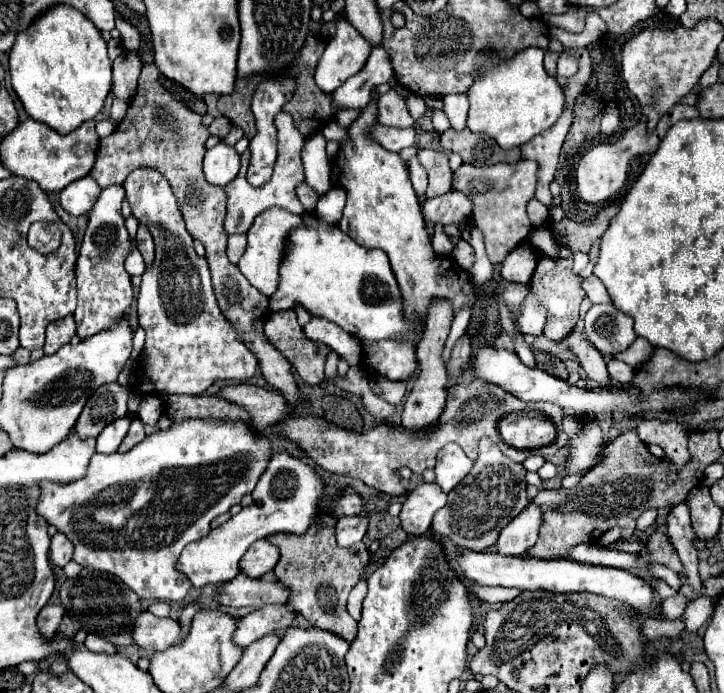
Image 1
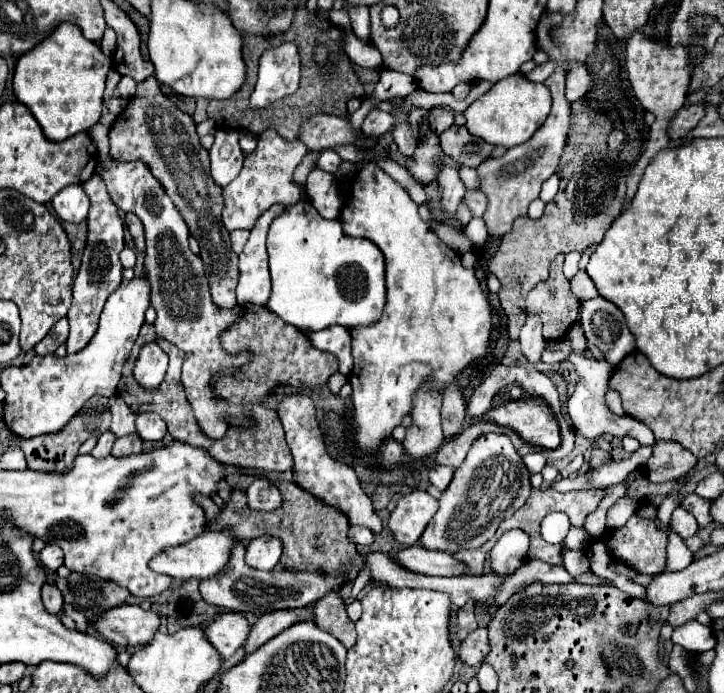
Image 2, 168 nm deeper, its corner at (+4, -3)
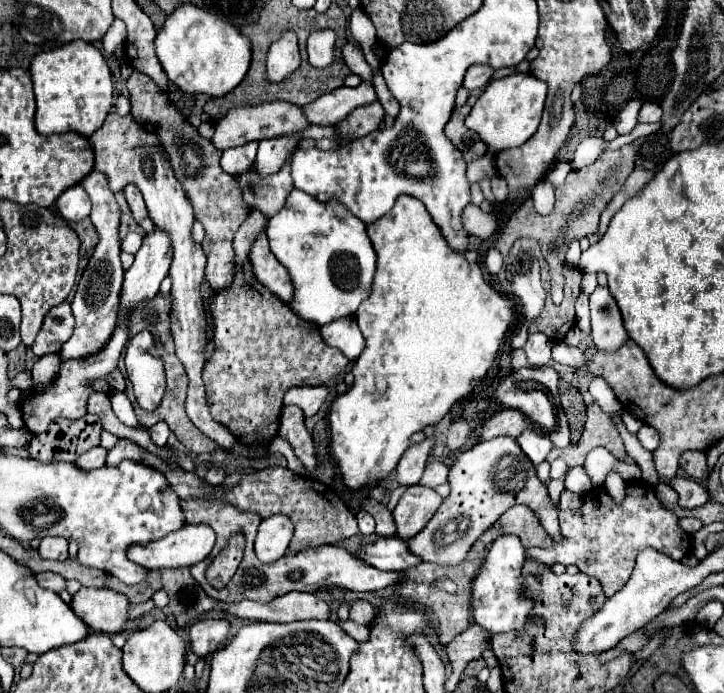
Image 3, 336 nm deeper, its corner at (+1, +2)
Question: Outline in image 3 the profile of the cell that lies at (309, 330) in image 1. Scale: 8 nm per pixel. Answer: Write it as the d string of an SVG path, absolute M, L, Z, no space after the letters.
M339 318L331 324L325 324L321 328L321 336L329 346L339 348L349 360L357 360L365 346L365 340L361 336L361 330L357 328L355 318Z

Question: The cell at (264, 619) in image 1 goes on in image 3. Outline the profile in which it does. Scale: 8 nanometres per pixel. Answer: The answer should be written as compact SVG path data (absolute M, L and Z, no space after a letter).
M209 618L209 620L199 620L191 626L189 630L189 642L191 650L205 658L207 654L219 650L231 632L231 624L223 618Z

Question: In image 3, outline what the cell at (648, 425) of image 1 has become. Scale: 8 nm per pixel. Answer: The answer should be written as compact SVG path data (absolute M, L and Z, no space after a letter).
M687 450L679 458L679 466L691 476L691 478L707 478L707 458L705 452L693 452Z

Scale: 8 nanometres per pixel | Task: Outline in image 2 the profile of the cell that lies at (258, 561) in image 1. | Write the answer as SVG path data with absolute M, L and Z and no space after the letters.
M262 535L248 541L246 547L246 563L260 571L272 571L282 555L282 543L278 537Z

